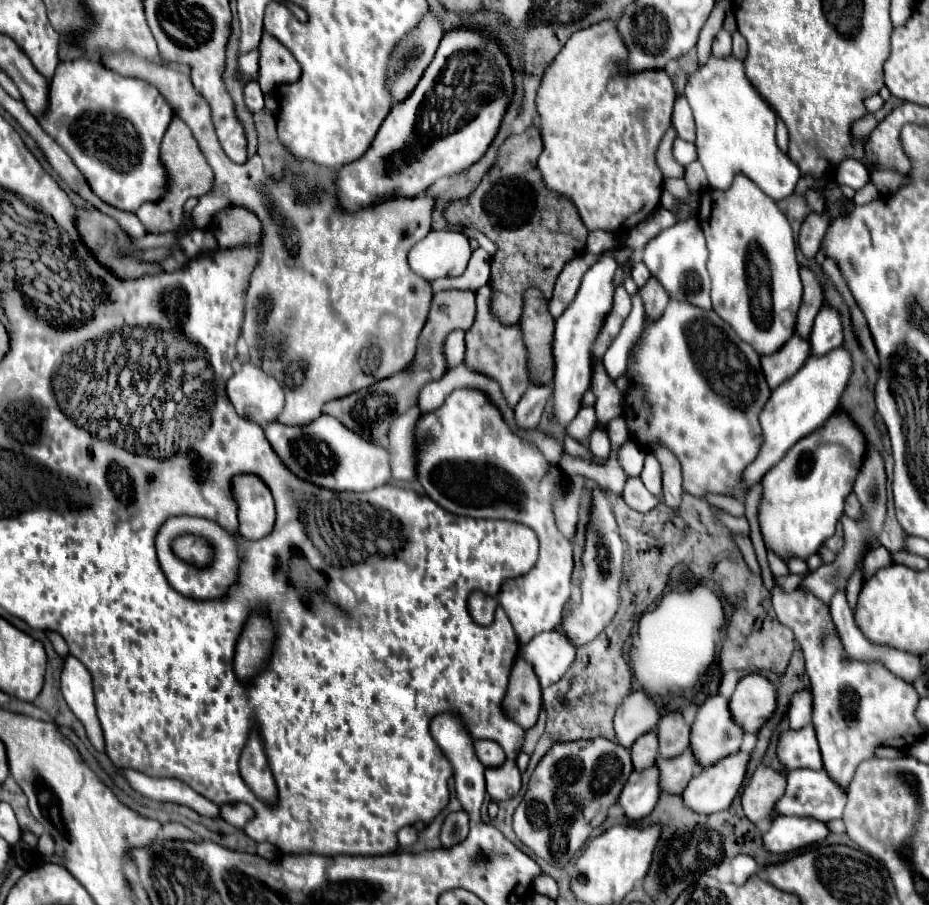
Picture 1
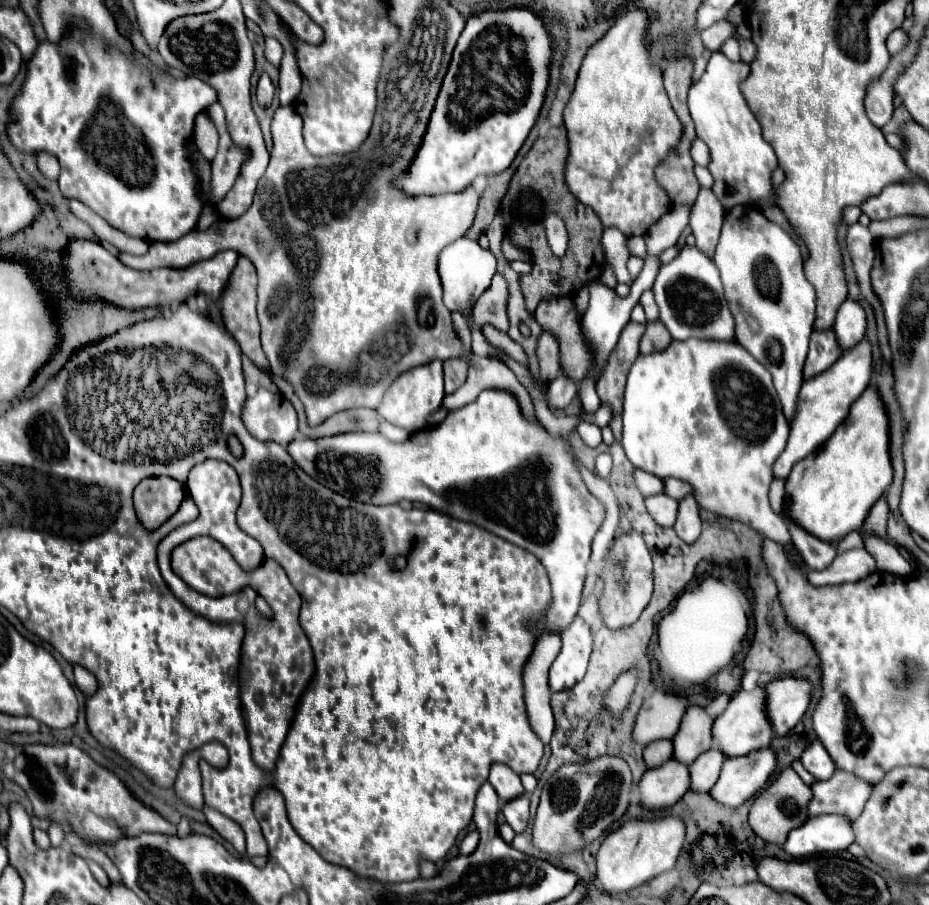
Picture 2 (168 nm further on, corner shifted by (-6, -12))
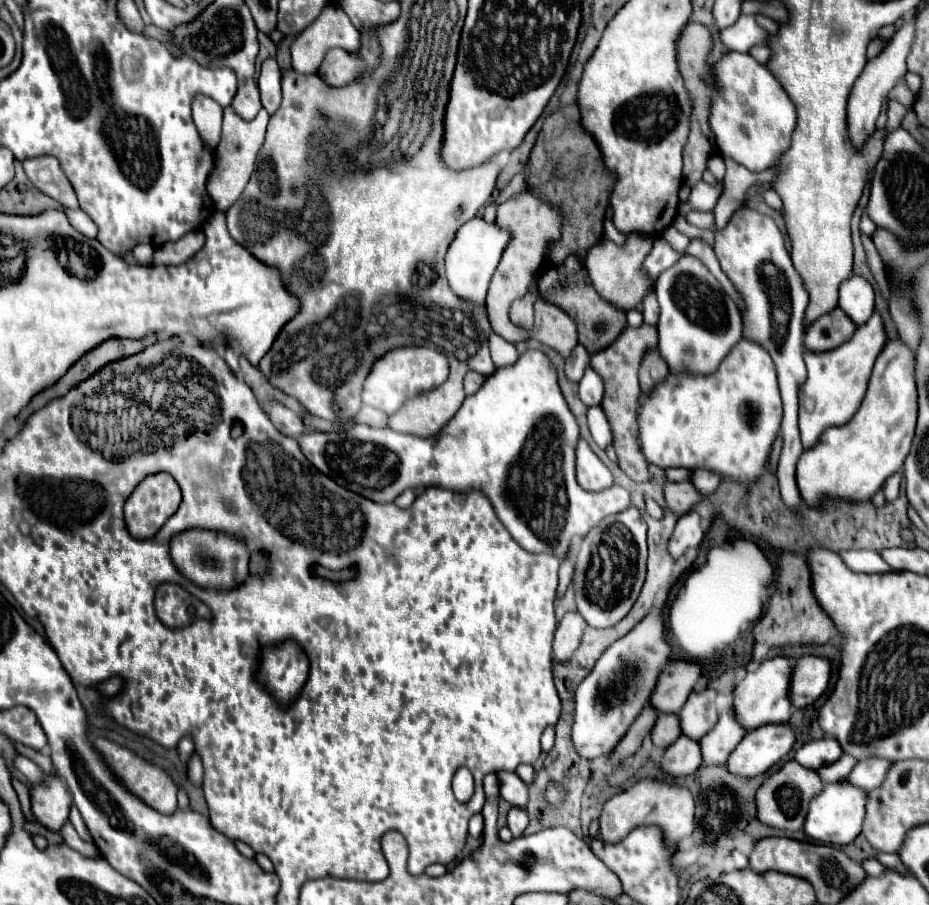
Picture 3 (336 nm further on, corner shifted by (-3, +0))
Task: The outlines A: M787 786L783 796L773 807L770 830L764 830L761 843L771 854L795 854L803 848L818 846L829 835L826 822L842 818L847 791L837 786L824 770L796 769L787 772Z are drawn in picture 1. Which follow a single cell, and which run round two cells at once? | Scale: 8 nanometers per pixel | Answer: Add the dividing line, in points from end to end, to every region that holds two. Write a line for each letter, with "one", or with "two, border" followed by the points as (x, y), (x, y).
A: two, border (774, 818), (778, 815), (795, 815), (817, 819), (825, 823)

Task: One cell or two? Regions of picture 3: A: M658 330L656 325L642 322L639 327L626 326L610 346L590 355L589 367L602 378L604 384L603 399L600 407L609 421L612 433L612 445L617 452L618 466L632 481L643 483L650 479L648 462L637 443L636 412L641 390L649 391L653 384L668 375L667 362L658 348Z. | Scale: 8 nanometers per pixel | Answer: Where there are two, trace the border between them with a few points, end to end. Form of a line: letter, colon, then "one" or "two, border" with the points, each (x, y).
A: two, border (656, 346), (650, 347), (641, 357), (637, 370), (637, 378), (641, 389)

